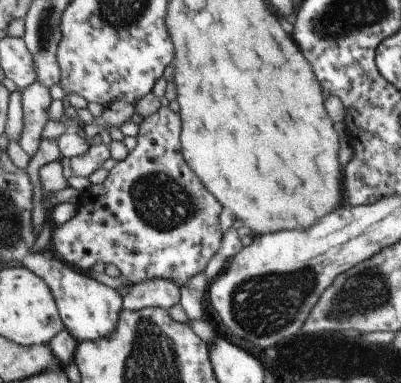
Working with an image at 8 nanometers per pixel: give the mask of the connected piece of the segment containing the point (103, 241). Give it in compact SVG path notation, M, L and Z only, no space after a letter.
M163 105L157 112L144 118L143 122L139 125L139 132L137 135L138 144L134 150L128 152L126 158L118 161L111 169L110 176L103 185L93 185L90 187L89 192L81 195L79 199L77 215L70 219L67 223L60 226L55 226L54 233L52 235L51 247L55 251L55 255L61 258L66 264L75 266L85 272L90 271L91 267L95 263L101 263L101 261L107 264L113 264L119 267L122 271L122 275L129 279L132 284L138 284L139 282L146 282L152 279L174 279L176 283L180 283L185 286L189 283L191 278L205 271L208 268L209 262L215 254L221 249L222 241L224 240L223 233L219 229L219 215L223 211L224 205L219 203L219 200L213 193L208 190L203 180L191 169L190 164L184 158L182 152L182 115L171 109L171 107Z

